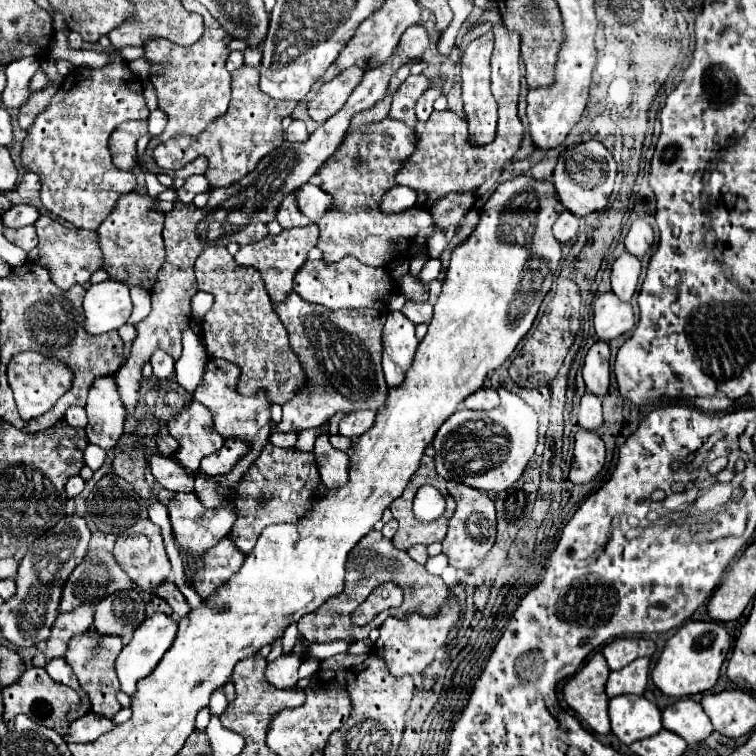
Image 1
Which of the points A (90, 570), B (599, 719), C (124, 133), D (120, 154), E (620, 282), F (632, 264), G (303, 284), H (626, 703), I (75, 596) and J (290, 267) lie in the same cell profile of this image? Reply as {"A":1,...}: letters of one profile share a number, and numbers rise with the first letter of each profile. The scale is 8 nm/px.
{"A":1,"B":2,"C":3,"D":3,"E":4,"F":4,"G":5,"H":6,"I":1,"J":7}

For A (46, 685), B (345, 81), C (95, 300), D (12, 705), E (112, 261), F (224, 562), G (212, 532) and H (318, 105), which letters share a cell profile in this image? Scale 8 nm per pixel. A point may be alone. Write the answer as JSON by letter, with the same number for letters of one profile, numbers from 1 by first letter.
{"A":1,"B":2,"C":3,"D":1,"E":4,"F":5,"G":6,"H":2}

